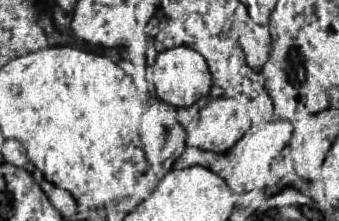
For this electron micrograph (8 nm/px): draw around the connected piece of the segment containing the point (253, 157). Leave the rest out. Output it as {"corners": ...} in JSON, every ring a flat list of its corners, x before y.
{"corners":[[273,120,263,126,249,128,247,134,243,138,239,138,239,142,235,142,235,146,231,146,231,154,229,152,217,154,217,152,209,152,209,150,201,150,201,148,187,148,187,166,201,164,201,166,217,172,231,190,245,192,245,190,251,190,253,186,257,186,257,182,261,178,261,170,267,168,273,162,273,158,283,150,283,146,289,140,289,134,291,134,291,124,287,120]]}

